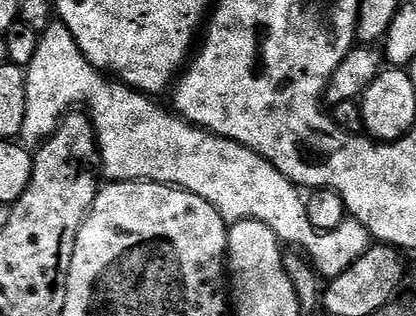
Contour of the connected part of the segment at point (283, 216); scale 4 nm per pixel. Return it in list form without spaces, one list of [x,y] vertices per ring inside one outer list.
[[[58,19],[52,20],[45,31],[39,35],[37,52],[33,54],[33,63],[25,67],[27,86],[25,87],[25,123],[21,123],[19,137],[27,147],[38,147],[55,133],[60,116],[76,107],[85,107],[95,128],[95,141],[99,145],[99,163],[101,173],[108,182],[113,181],[152,181],[162,185],[174,185],[201,199],[205,199],[220,213],[228,223],[237,221],[260,221],[265,223],[279,236],[284,246],[294,247],[310,262],[312,269],[320,278],[330,279],[349,271],[361,255],[373,244],[371,232],[354,219],[344,219],[333,231],[324,233],[309,223],[307,203],[300,186],[292,183],[277,167],[273,167],[264,157],[257,155],[249,147],[236,141],[230,141],[216,133],[206,133],[203,129],[184,121],[170,108],[162,109],[154,105],[152,98],[138,89],[130,89],[122,81],[108,79],[99,70],[94,69],[85,59],[73,31],[65,27]]]

